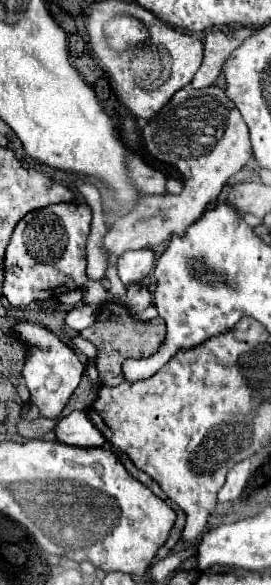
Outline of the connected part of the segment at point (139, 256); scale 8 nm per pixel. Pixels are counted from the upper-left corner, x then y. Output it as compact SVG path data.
M136 249L136 251L126 251L118 259L118 277L124 285L130 283L140 283L150 269L154 267L156 255L152 249Z

